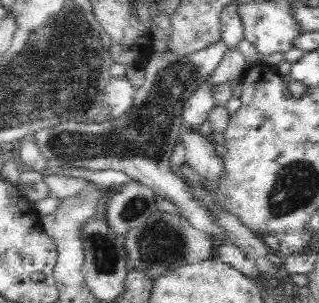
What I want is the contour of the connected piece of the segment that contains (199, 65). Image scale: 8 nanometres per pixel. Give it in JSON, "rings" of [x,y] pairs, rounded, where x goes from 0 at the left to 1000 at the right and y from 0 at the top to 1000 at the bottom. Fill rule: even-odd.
{"rings":[[[687,139],[577,182],[527,165],[483,172],[451,218],[451,277],[423,300],[414,353],[376,396],[323,406],[204,399],[169,419],[119,426],[94,439],[88,455],[119,482],[147,525],[150,551],[248,551],[313,564],[351,558],[389,571],[420,601],[458,604],[489,624],[511,660],[571,680],[571,713],[589,719],[614,752],[652,766],[658,779],[693,779],[624,677],[589,653],[571,601],[530,561],[527,525],[564,449],[571,360],[580,340],[649,274],[712,168],[702,145]]]}

